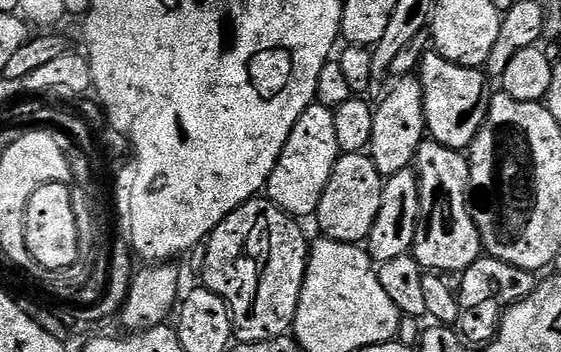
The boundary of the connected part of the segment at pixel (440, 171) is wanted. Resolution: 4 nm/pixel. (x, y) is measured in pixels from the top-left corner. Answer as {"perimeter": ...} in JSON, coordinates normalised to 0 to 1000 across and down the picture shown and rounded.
{"perimeter":[[[759,395],[742,435],[738,477],[749,506],[749,631],[731,716],[759,770],[825,778],[859,724],[856,659],[834,585],[838,474],[832,443],[822,426]]]}

